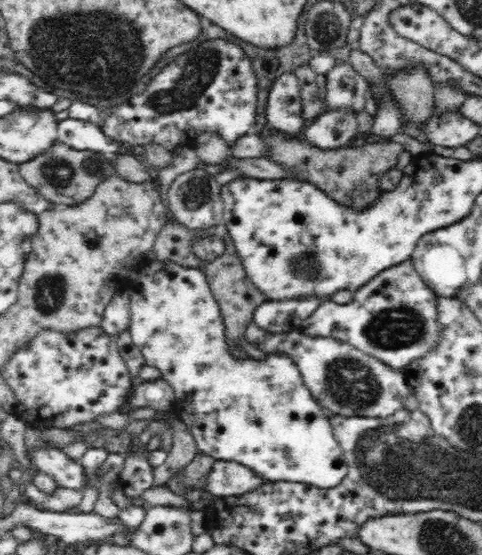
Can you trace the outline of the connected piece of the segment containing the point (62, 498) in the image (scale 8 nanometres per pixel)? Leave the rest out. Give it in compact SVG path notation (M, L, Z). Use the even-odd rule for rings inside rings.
M26 483L26 497L30 503L42 505L44 510L53 512L65 512L68 509L76 507L81 503L83 493L81 490L72 490L58 486L56 490L46 494L41 492L33 483Z

